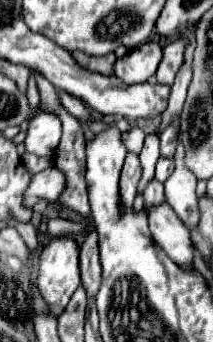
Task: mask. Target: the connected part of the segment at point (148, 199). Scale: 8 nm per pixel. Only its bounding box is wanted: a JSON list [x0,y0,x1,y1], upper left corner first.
[144,180,166,212]

